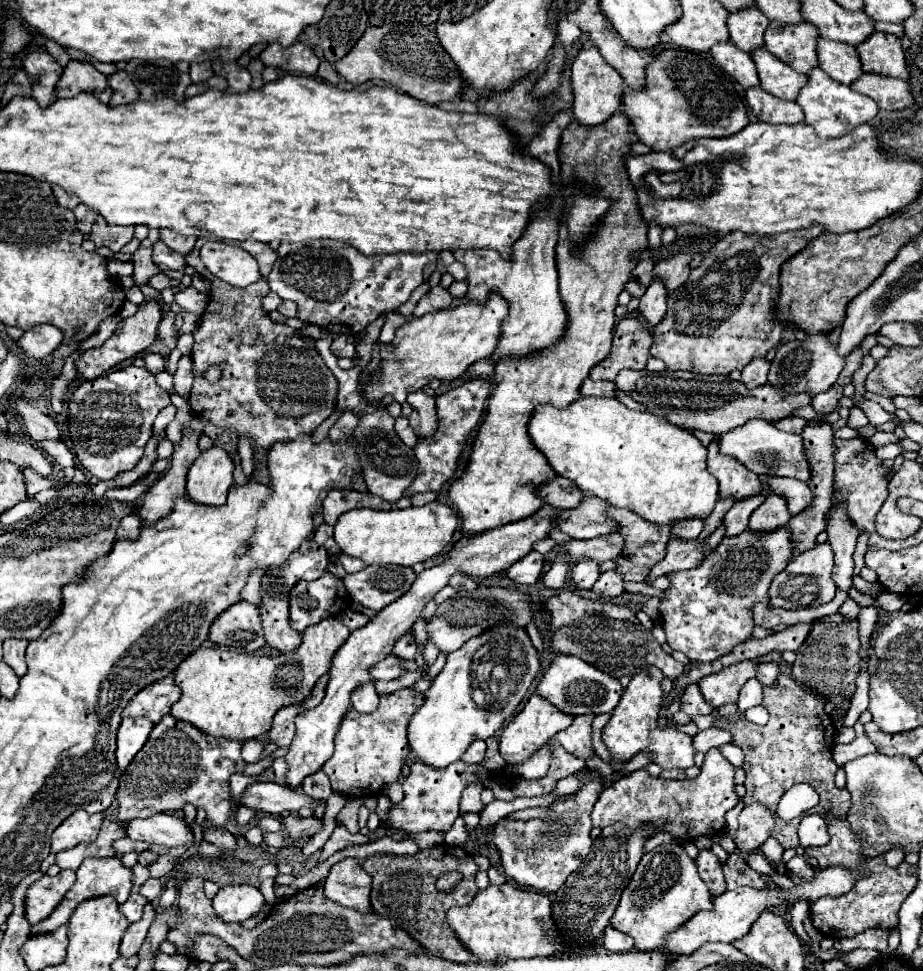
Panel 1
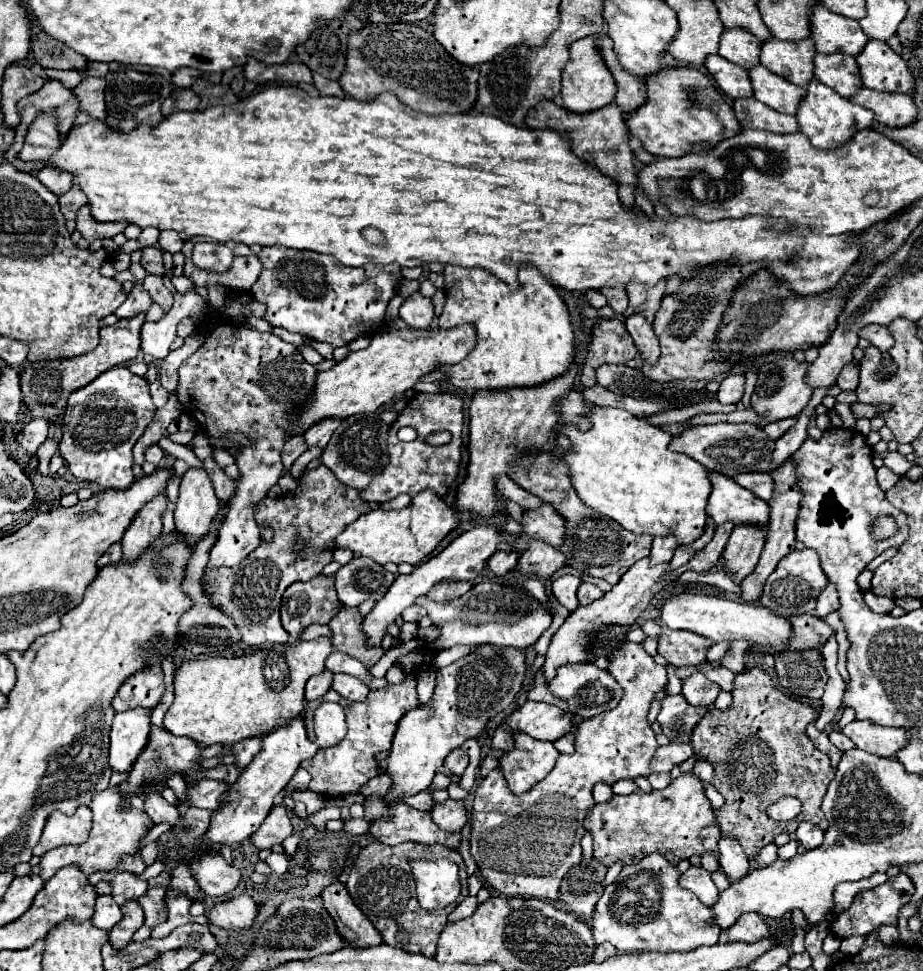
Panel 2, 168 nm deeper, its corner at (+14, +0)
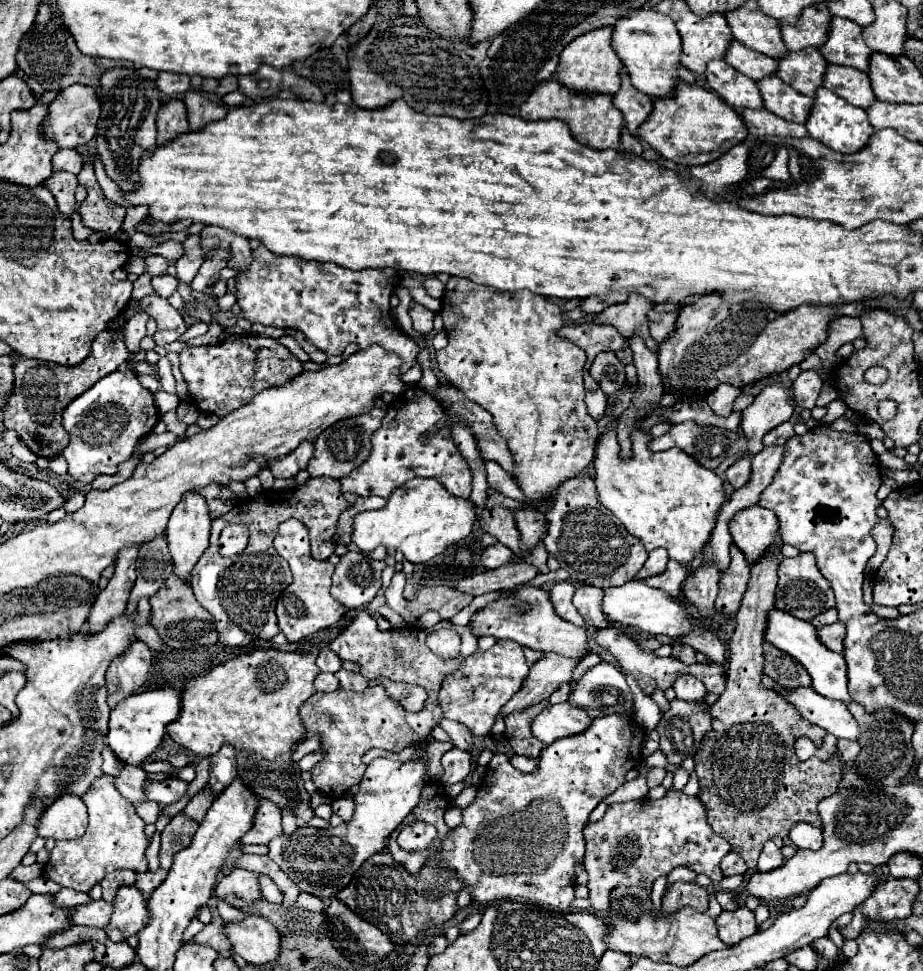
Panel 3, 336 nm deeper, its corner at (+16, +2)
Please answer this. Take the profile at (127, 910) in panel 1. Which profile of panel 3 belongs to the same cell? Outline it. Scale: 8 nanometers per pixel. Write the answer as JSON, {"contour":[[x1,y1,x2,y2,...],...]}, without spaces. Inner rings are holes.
{"contour":[[90,900,88,904,70,908,68,910,68,920,72,924,80,924,80,926,104,928,108,924,110,914,112,914,112,904,108,904,104,900]]}

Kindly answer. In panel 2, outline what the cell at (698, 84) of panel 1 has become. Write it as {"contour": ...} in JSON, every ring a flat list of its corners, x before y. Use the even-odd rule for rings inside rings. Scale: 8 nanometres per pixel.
{"contour":[[666,66,644,80,648,98,642,108,626,114,626,126,652,156,678,158,684,156,684,152,714,146,740,132,734,110,726,104,712,80,698,68]]}

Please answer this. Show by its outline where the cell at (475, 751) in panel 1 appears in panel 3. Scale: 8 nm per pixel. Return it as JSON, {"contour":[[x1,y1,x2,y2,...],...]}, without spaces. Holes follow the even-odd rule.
{"contour":[[452,748,442,756,442,766,444,766,442,784,452,786,456,782,462,782,470,774,472,756,470,756,470,752,464,752,460,748]]}

